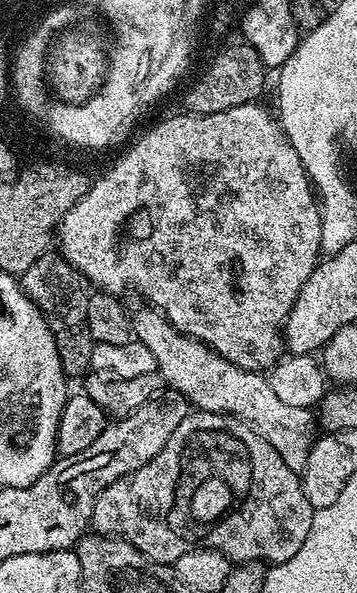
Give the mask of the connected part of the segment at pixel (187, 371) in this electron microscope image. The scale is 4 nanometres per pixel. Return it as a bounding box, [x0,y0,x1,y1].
[132,308,316,472]

